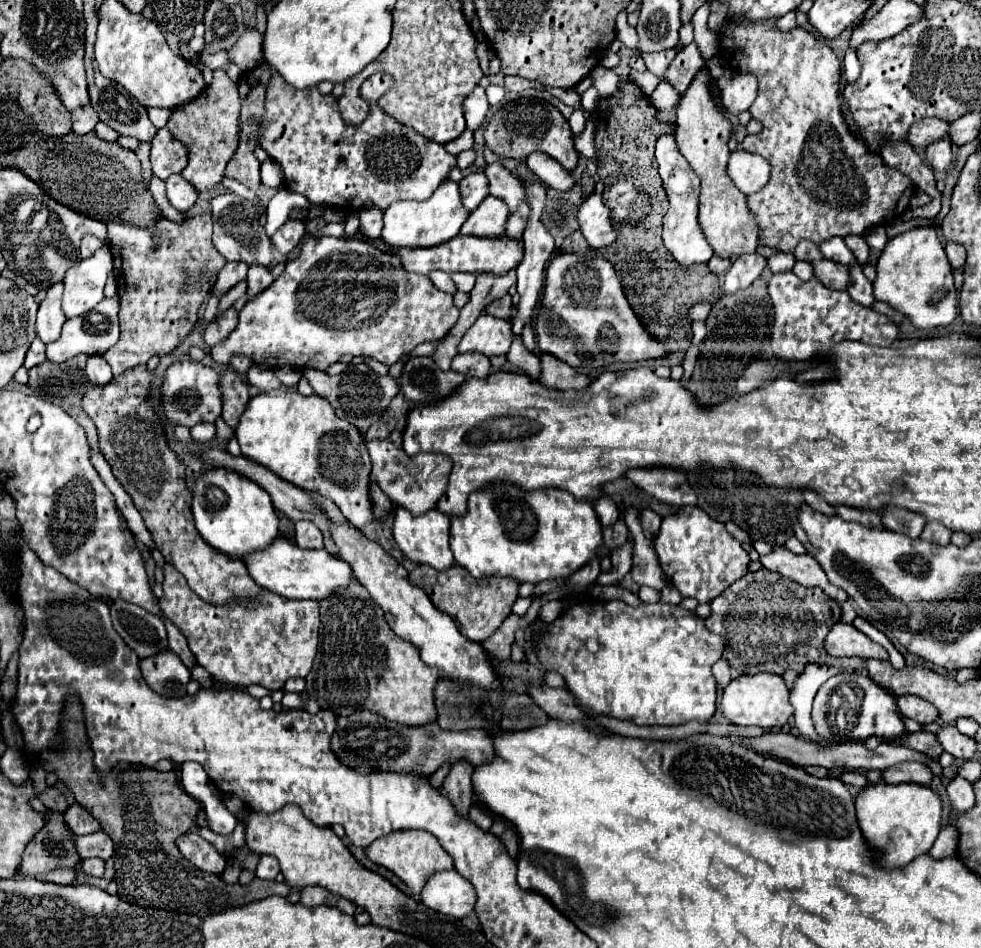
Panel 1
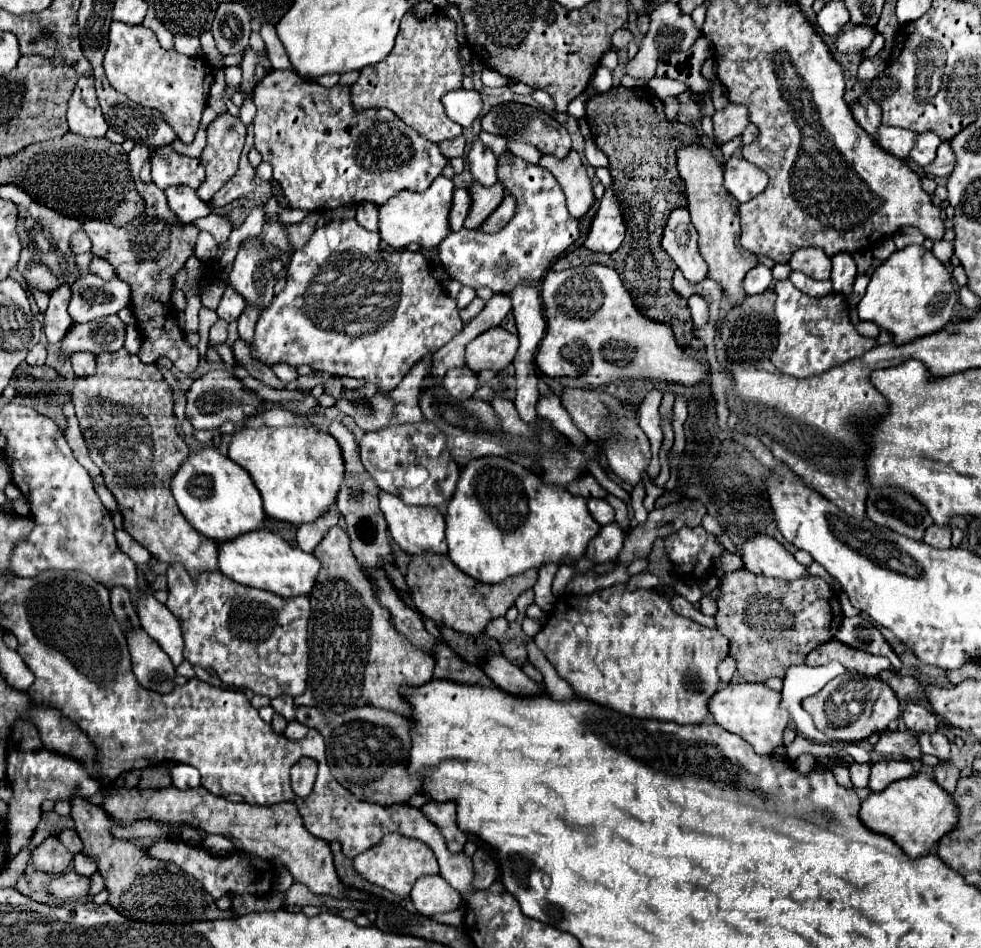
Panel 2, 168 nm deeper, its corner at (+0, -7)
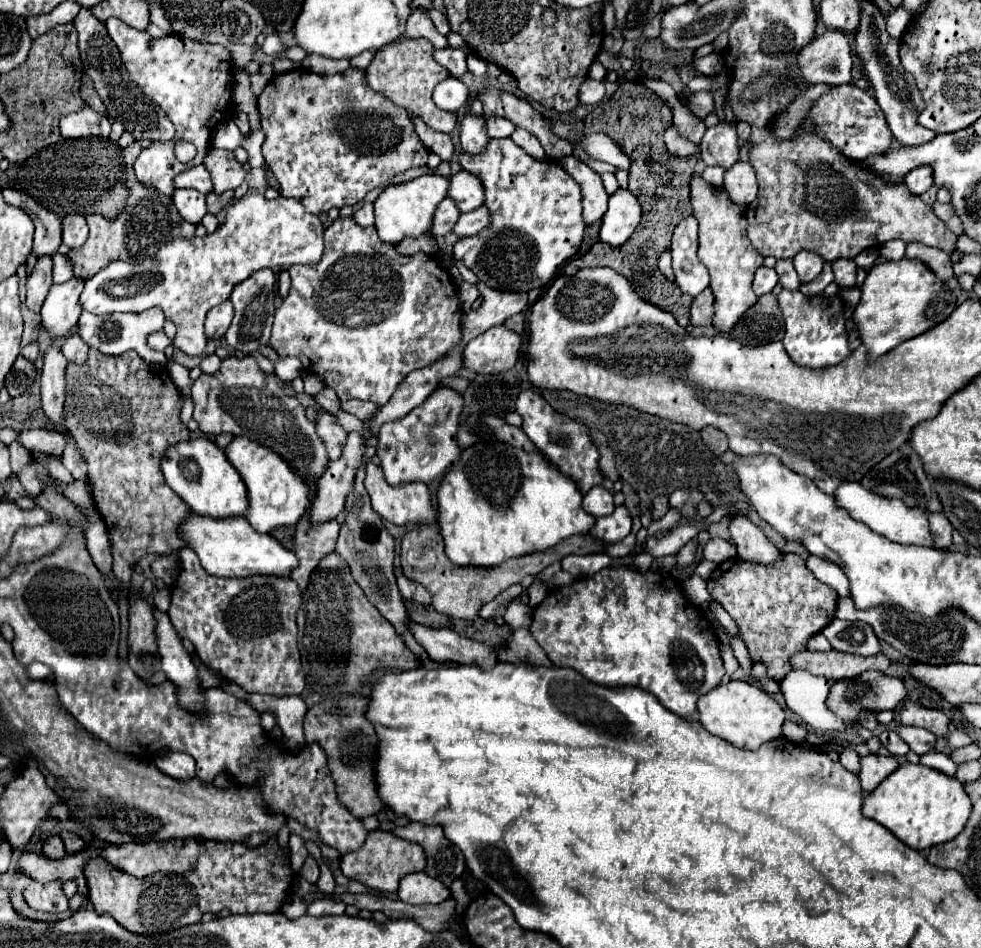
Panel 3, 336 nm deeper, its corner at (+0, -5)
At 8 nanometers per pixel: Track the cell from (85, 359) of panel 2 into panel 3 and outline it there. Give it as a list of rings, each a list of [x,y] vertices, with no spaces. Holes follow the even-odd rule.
[[[71,333],[71,335],[65,337],[61,351],[63,351],[63,355],[65,355],[71,363],[85,363],[85,357],[87,357],[89,347],[85,345],[85,341],[83,341],[77,333]]]

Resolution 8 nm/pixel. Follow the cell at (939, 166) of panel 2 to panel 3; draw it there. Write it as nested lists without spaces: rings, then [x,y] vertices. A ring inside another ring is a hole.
[[[917,167],[905,177],[905,187],[911,195],[923,195],[933,185],[933,171],[931,167]]]

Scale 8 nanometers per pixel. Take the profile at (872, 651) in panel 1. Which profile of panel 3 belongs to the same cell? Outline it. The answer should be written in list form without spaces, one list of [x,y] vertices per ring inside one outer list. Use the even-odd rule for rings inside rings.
[[[801,651],[801,653],[795,653],[789,659],[789,663],[793,669],[805,669],[811,675],[821,675],[831,681],[855,679],[867,669],[887,671],[891,665],[883,653],[873,655],[873,657],[861,657],[861,655],[839,653],[839,651],[829,651],[829,653]]]

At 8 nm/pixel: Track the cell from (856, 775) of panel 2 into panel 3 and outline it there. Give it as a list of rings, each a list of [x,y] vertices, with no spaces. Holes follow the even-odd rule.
[[[845,749],[841,755],[839,755],[839,763],[851,771],[851,773],[859,773],[859,755],[853,751],[853,749]]]

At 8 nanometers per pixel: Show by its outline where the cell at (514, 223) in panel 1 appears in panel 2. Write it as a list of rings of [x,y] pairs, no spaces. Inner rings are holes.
[[[505,195],[503,203],[501,203],[501,205],[495,209],[495,213],[483,223],[481,231],[485,231],[485,233],[497,233],[497,231],[501,231],[501,229],[509,223],[509,219],[513,219],[515,209],[517,209],[517,201],[513,201],[513,197],[509,197],[509,195]]]

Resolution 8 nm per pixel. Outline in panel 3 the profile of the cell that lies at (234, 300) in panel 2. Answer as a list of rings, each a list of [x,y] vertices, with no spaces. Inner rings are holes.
[[[225,301],[219,307],[213,307],[207,313],[207,319],[205,319],[205,335],[207,335],[207,339],[209,341],[221,339],[225,335],[225,331],[229,329],[231,319],[233,319],[233,305],[231,305],[231,301]]]

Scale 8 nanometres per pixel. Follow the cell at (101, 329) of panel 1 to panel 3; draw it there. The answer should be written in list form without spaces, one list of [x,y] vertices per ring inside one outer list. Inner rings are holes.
[[[149,309],[145,313],[111,313],[111,315],[93,315],[83,311],[79,325],[77,325],[77,333],[83,337],[83,341],[89,347],[99,349],[105,355],[123,355],[129,349],[135,349],[137,355],[141,355],[141,359],[145,359],[145,363],[157,363],[157,365],[165,365],[167,357],[161,351],[153,351],[147,345],[147,337],[159,329],[163,329],[165,323],[165,315],[159,309]]]

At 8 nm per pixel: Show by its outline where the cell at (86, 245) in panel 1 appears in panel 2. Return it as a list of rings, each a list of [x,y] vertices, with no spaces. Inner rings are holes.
[[[85,231],[73,233],[73,237],[71,237],[71,251],[75,255],[81,255],[81,253],[89,253],[89,249],[91,249],[91,241],[89,241],[87,233]]]

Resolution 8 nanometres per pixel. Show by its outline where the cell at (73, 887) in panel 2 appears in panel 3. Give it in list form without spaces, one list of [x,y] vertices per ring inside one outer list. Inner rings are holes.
[[[31,881],[25,891],[23,897],[27,901],[27,905],[31,909],[37,911],[49,911],[49,913],[61,913],[69,909],[69,899],[63,893],[63,883],[61,881],[53,881],[53,883],[37,883]]]

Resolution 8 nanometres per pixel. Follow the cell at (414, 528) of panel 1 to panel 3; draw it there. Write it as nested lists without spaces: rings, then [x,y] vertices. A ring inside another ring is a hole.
[[[368,446],[365,450],[365,456],[367,457],[365,489],[367,489],[369,497],[371,497],[371,507],[373,507],[373,511],[375,511],[381,519],[385,519],[385,521],[389,521],[389,523],[395,523],[395,525],[435,523],[435,521],[437,521],[437,511],[431,507],[431,497],[429,497],[427,485],[425,485],[425,483],[401,483],[401,485],[397,485],[397,487],[387,485],[381,467],[377,467],[377,465],[371,463],[374,454],[375,449]]]

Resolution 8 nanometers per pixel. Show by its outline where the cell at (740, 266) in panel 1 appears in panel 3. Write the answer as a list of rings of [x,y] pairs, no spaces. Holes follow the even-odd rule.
[[[759,267],[755,271],[755,279],[753,279],[753,291],[755,295],[765,295],[765,293],[771,293],[779,283],[779,275],[775,273],[775,269],[769,269],[769,267]]]

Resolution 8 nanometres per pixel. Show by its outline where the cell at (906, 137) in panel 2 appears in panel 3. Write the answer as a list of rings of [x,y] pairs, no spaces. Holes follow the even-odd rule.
[[[851,83],[833,85],[829,91],[825,91],[805,113],[803,121],[797,125],[797,133],[803,133],[803,131],[821,135],[837,151],[841,151],[845,157],[853,161],[861,161],[861,159],[867,159],[869,155],[885,153],[891,149],[891,143],[893,143],[893,135],[889,131],[889,125],[877,101],[867,91]]]

